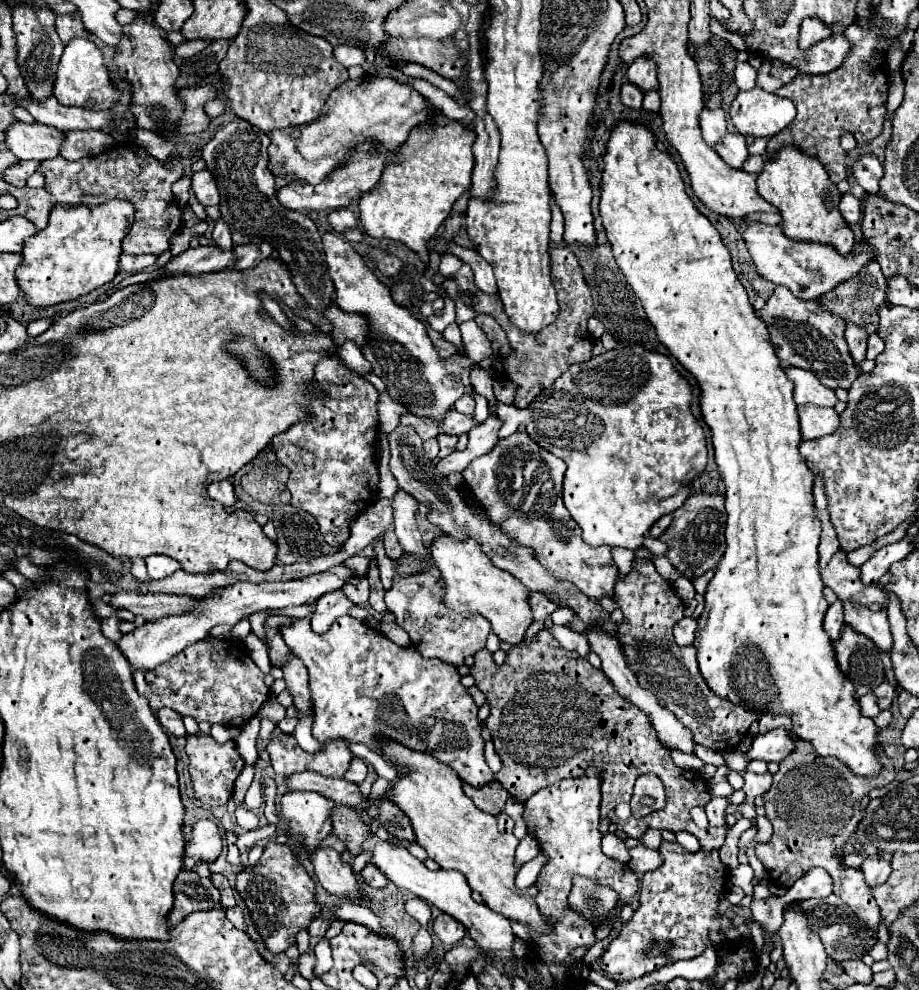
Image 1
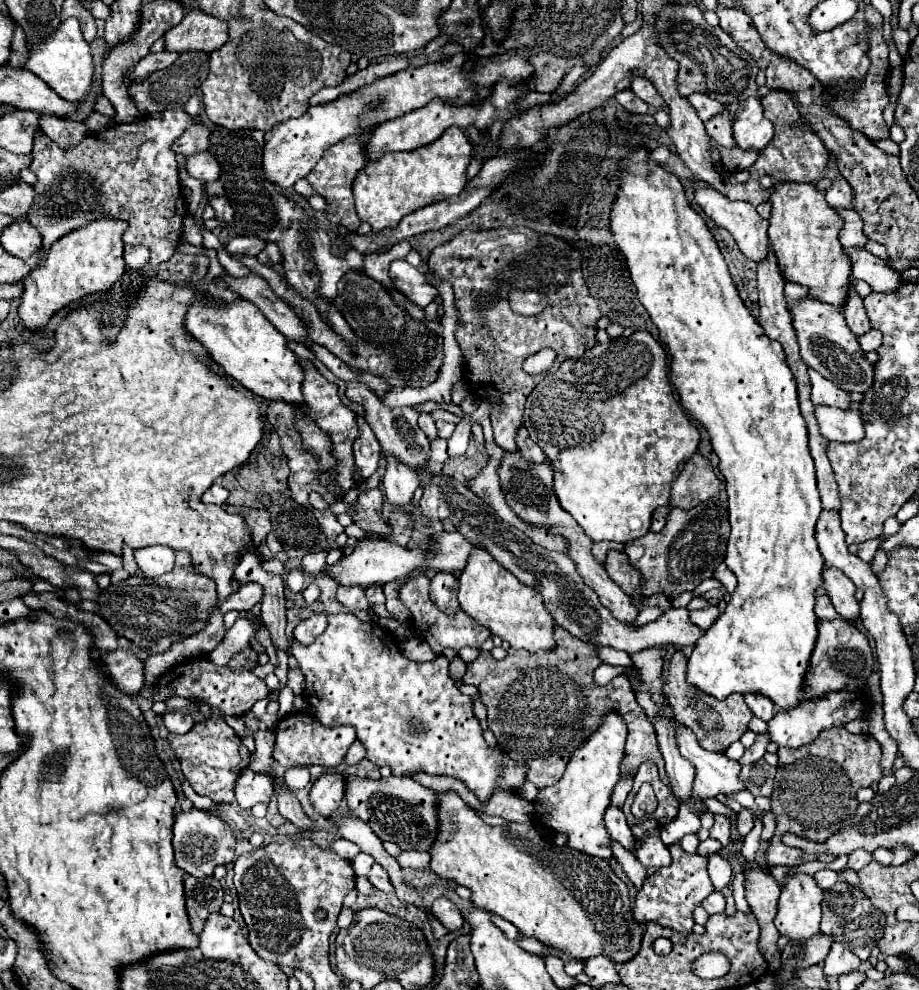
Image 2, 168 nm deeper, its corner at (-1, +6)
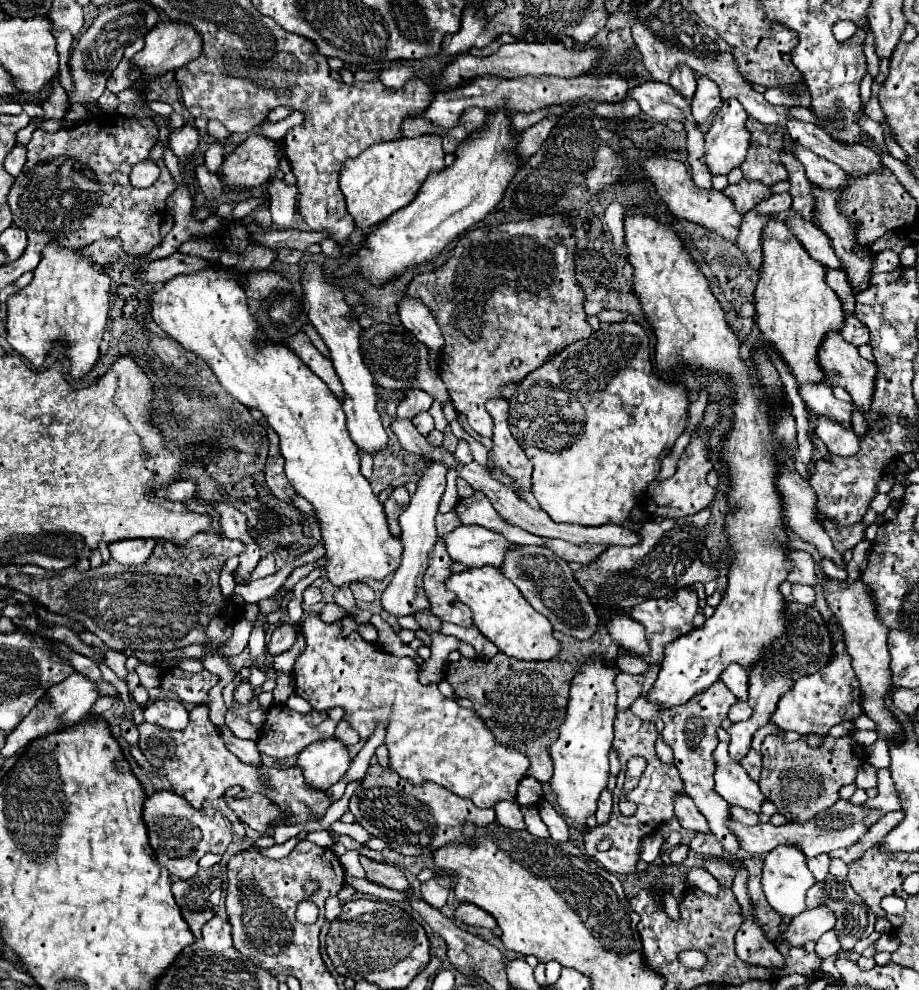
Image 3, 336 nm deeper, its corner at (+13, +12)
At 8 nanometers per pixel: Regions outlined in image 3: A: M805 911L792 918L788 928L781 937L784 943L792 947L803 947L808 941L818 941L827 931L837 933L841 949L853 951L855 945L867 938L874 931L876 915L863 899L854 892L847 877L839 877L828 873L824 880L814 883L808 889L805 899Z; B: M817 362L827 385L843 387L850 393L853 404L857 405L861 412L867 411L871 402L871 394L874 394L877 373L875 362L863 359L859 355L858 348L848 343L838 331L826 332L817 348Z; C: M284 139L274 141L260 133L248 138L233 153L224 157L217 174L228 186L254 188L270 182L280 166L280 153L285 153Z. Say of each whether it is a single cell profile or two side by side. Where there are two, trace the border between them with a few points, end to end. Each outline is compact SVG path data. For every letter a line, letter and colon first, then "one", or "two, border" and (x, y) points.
A: two, border (807, 908), (825, 906), (833, 914), (835, 920), (833, 929)
B: one
C: one

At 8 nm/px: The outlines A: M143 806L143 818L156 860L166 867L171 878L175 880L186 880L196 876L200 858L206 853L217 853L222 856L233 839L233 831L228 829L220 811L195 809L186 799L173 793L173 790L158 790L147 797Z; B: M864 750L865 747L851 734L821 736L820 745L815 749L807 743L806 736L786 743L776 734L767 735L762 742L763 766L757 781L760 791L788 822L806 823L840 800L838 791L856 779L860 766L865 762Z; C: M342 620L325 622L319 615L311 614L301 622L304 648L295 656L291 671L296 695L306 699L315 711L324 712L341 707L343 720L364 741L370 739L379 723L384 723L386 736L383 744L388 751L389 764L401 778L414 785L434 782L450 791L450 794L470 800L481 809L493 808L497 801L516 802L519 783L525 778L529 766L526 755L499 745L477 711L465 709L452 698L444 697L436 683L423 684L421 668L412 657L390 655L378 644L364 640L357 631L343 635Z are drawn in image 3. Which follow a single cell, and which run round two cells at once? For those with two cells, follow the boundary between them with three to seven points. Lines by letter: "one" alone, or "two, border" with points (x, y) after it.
A: one
B: one
C: one

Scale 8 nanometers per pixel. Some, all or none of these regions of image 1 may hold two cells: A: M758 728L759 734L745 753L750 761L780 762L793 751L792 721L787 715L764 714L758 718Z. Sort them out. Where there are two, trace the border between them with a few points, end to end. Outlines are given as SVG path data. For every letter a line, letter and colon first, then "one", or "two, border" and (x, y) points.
A: two, border (759, 734), (775, 727), (781, 727), (791, 734)

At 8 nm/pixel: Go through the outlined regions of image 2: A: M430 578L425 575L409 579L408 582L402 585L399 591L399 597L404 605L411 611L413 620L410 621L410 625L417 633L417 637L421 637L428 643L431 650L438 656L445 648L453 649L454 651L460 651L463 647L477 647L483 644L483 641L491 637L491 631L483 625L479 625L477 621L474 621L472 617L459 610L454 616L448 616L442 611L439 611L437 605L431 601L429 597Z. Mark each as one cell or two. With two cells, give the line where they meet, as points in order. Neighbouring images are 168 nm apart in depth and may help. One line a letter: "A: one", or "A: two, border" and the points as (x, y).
A: one

